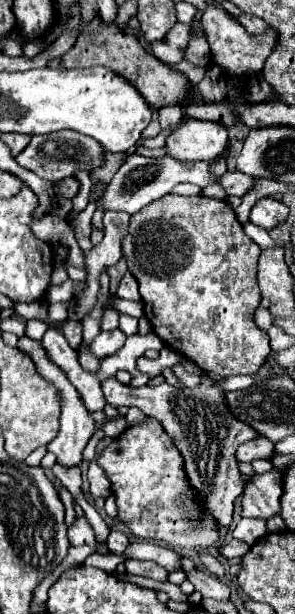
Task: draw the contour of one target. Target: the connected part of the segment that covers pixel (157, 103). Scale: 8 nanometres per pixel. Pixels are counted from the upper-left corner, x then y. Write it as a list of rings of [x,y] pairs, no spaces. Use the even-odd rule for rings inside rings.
[[[99,17],[85,25],[75,47],[69,53],[65,53],[65,69],[91,67],[91,65],[105,65],[111,71],[123,75],[127,81],[133,81],[139,93],[155,109],[161,109],[169,103],[181,103],[181,97],[187,95],[187,79],[181,73],[173,71],[169,65],[157,61],[157,57],[147,53],[135,35],[125,35],[113,23],[101,25]]]

